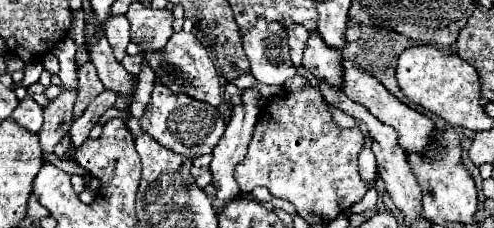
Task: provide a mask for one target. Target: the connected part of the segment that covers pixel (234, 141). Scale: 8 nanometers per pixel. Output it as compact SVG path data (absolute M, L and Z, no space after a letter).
M247 88L247 90L243 90L241 98L243 98L243 102L233 108L231 120L229 120L229 124L227 124L227 130L225 130L223 138L219 140L219 144L215 146L215 150L213 150L213 160L211 160L211 164L209 164L209 170L211 170L211 176L213 176L213 184L215 184L215 200L213 200L215 212L219 212L223 206L227 206L227 202L233 202L233 198L241 196L241 190L239 190L239 186L237 186L237 182L235 182L235 178L233 178L233 170L235 170L235 166L237 166L237 164L245 158L245 154L247 154L247 146L249 146L249 142L251 142L251 134L253 134L253 128L255 128L255 120L257 120L259 110L261 110L259 104L257 104L257 102L263 98L263 96L259 94L259 90Z

